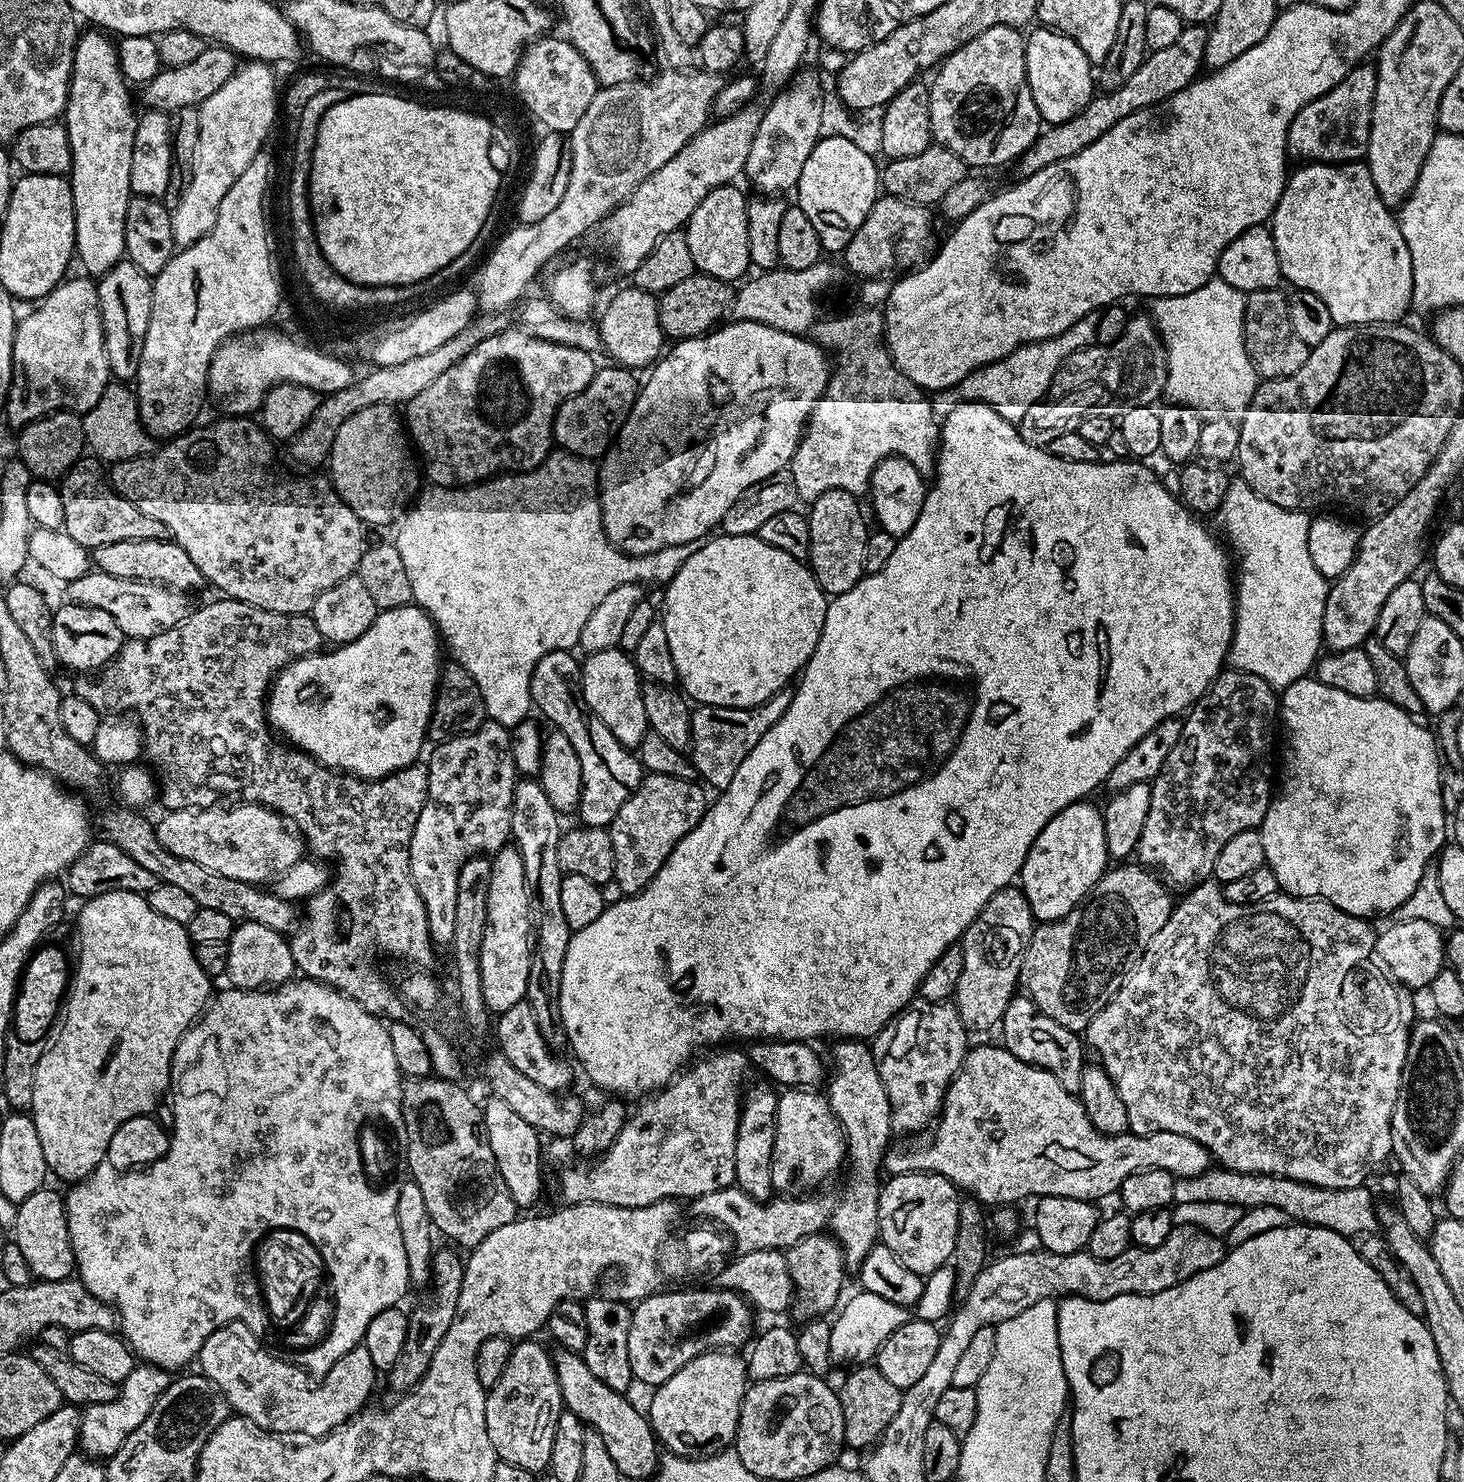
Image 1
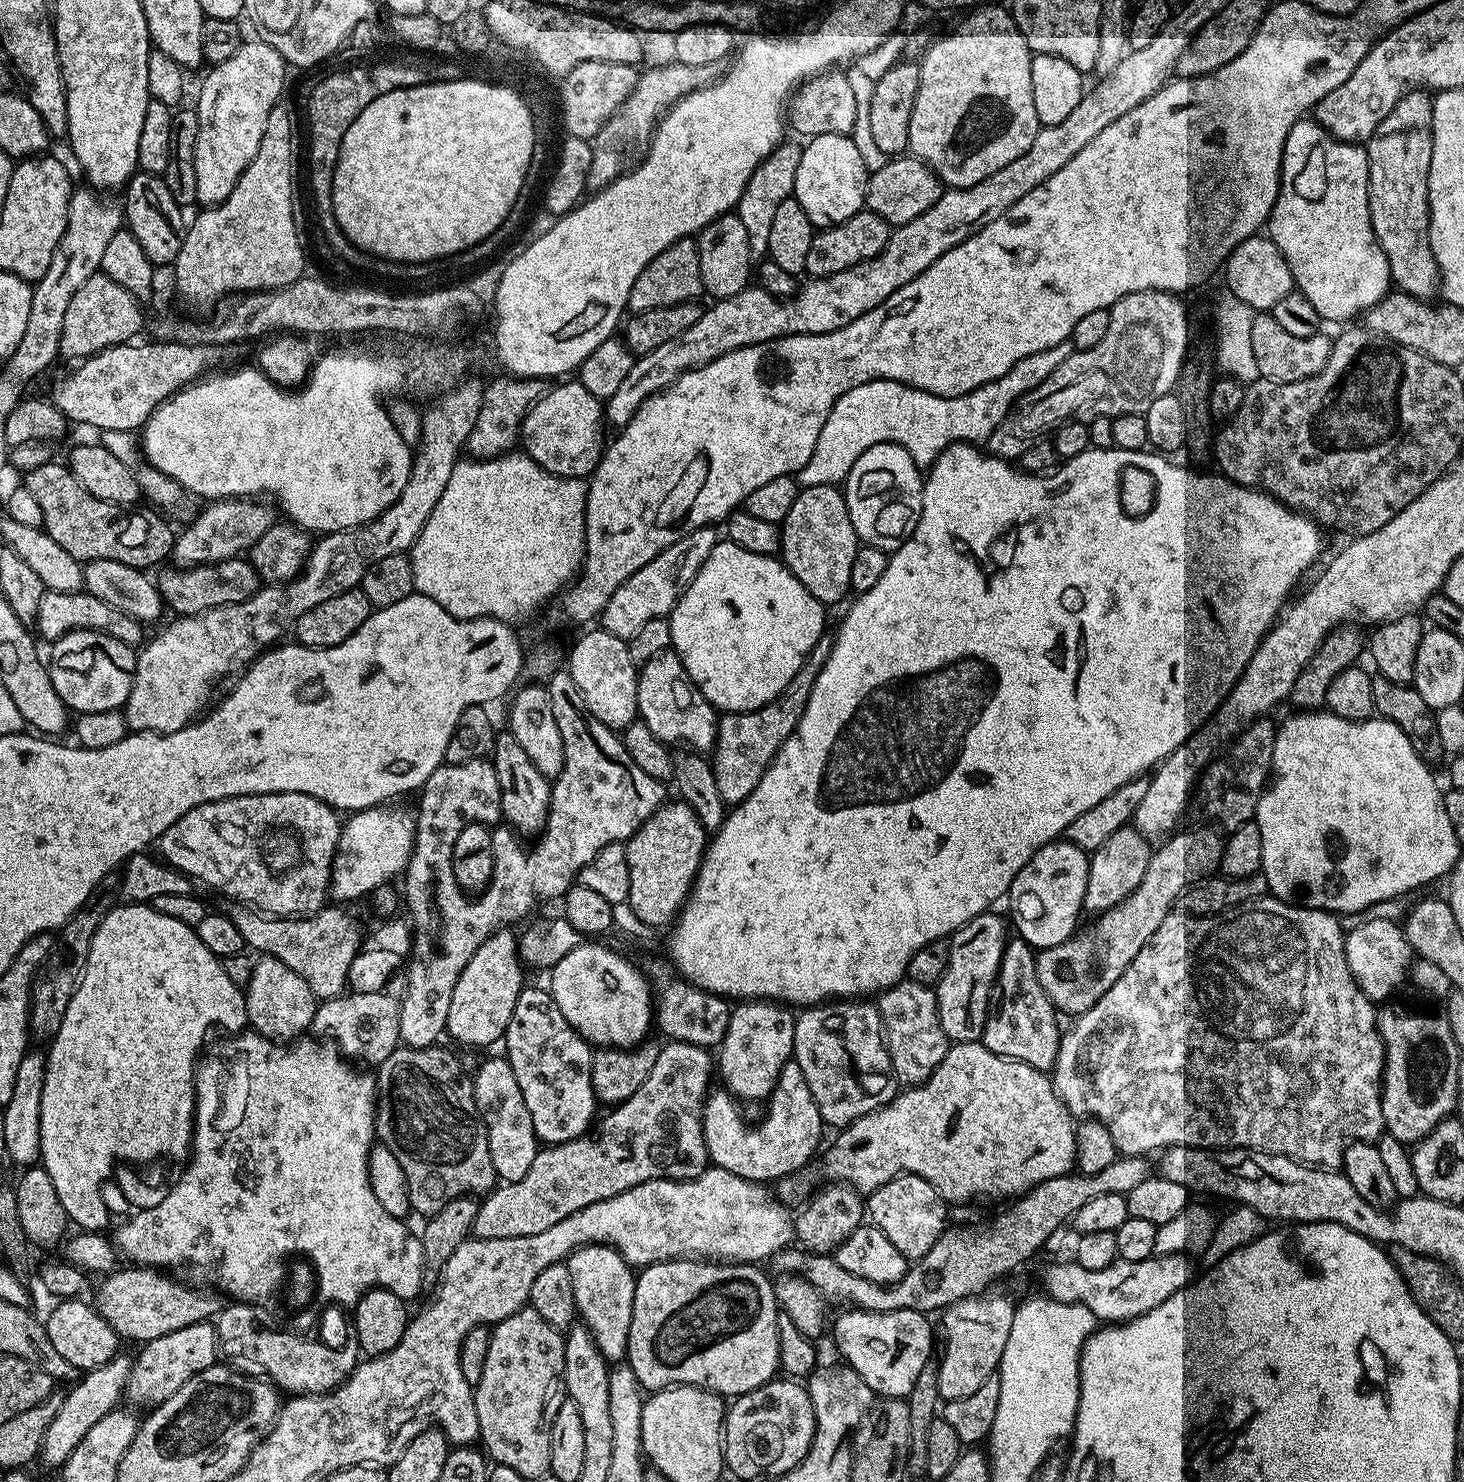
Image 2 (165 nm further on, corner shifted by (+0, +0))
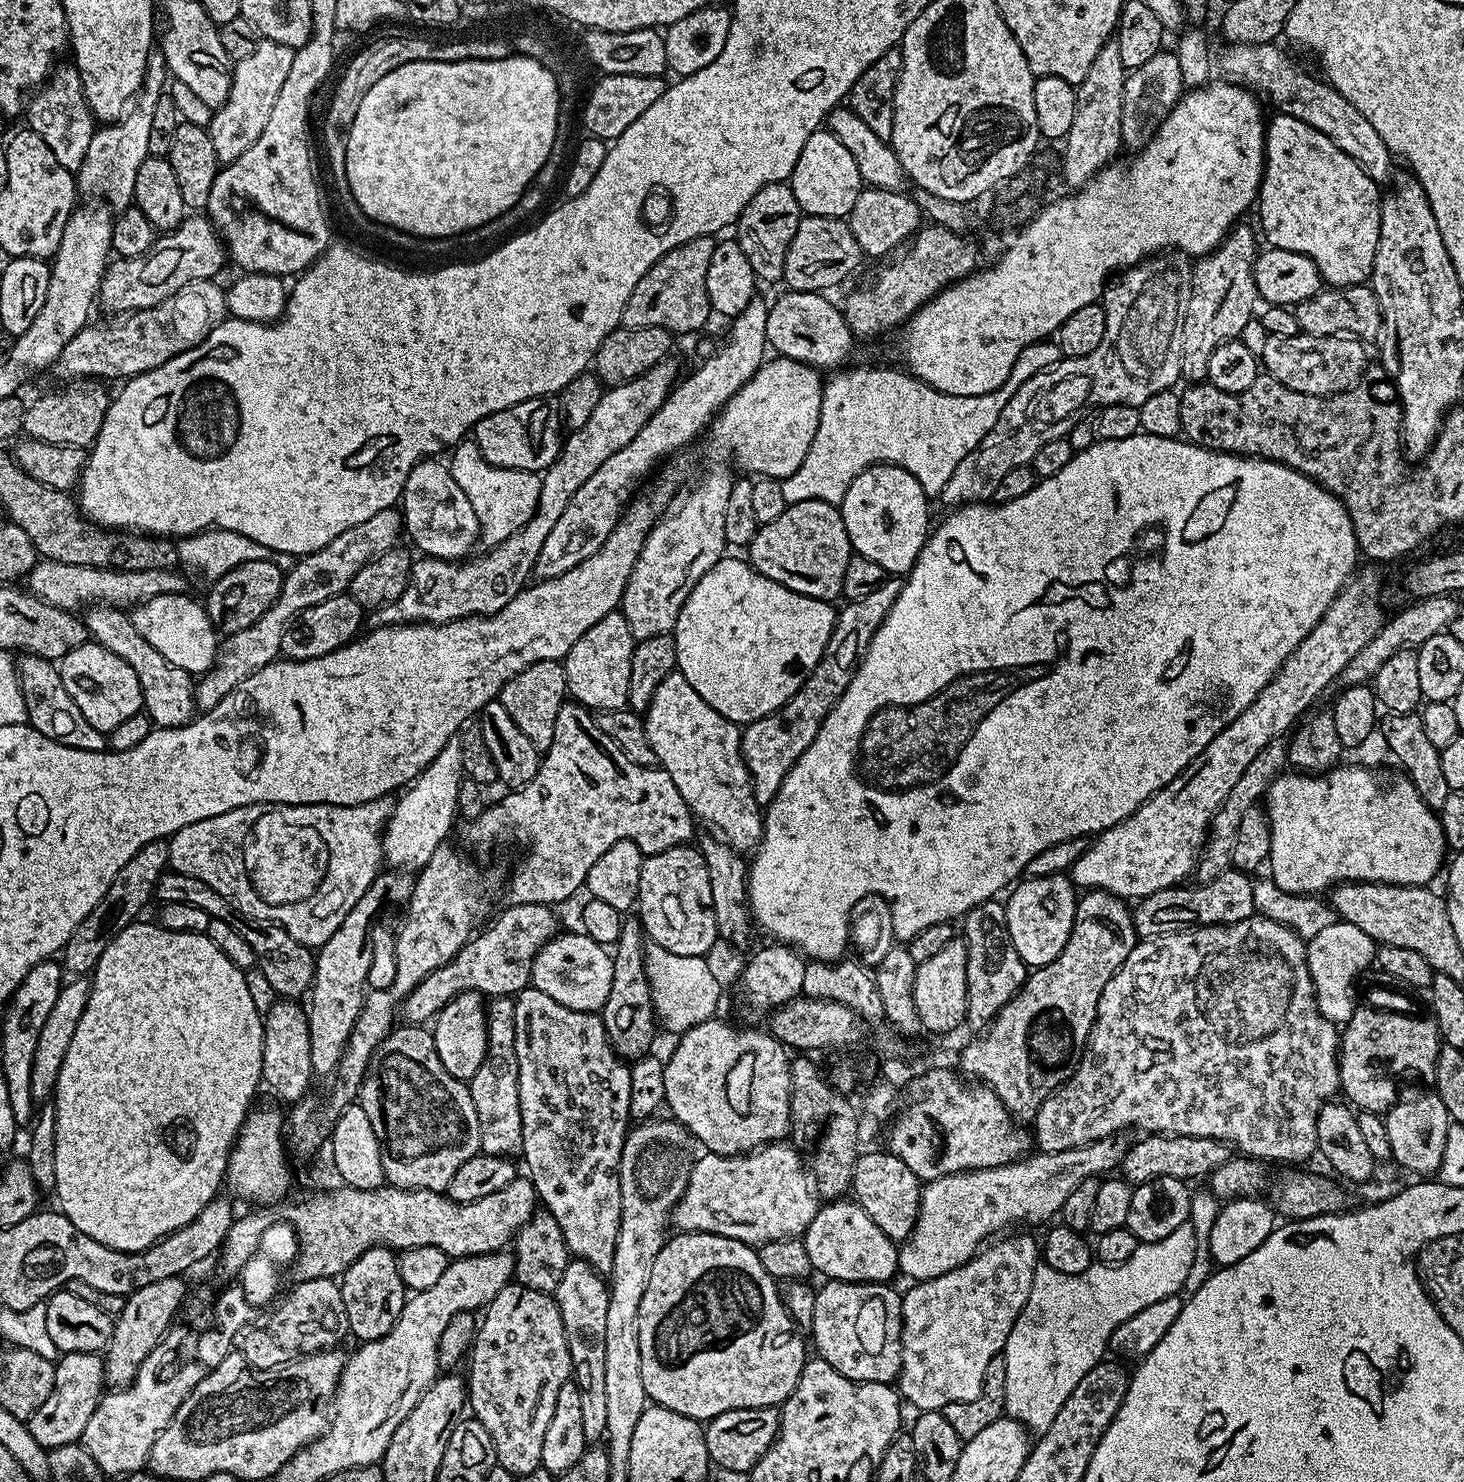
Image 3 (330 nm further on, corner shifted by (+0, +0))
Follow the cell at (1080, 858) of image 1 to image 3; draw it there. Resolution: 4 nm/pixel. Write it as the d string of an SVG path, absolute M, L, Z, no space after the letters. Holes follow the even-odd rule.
M1064 874L1042 878L1029 876L1021 879L1011 892L1012 897L1006 900L1006 907L1007 926L1010 942L1014 942L1014 950L1018 950L1022 962L1032 970L1054 962L1058 954L1062 954L1074 926L1078 892L1071 879Z

